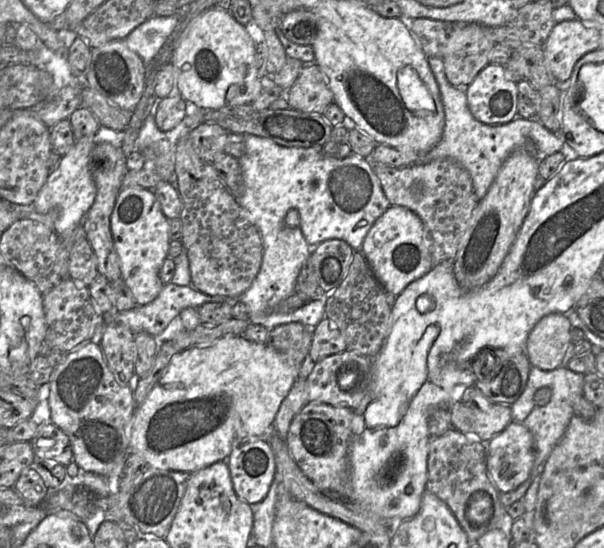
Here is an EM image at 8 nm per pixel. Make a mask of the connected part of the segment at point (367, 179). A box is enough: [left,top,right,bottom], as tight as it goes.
[232,135,391,330]

